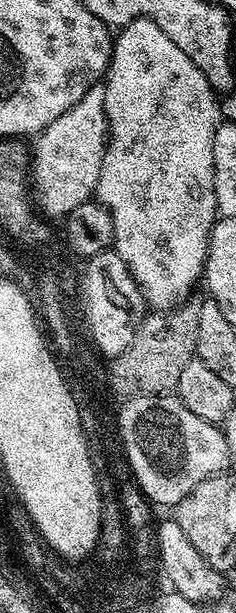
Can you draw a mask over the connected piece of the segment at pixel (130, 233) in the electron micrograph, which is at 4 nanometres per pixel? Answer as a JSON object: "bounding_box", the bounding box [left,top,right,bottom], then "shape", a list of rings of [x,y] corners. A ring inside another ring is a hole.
{"bounding_box":[95,19,219,311],"shape":[[[136,19],[116,32],[113,39],[113,55],[109,59],[109,69],[105,73],[103,86],[108,143],[102,159],[102,168],[99,169],[95,199],[109,210],[109,216],[113,222],[112,250],[116,251],[129,267],[146,304],[158,311],[167,311],[171,307],[178,307],[190,298],[194,294],[193,286],[202,282],[205,259],[208,257],[209,233],[219,219],[215,201],[213,158],[211,157],[213,134],[219,122],[219,99],[210,87],[207,77],[203,77],[203,73],[195,65],[195,61],[191,61],[191,57],[187,57],[187,53],[183,53],[183,49],[179,49],[179,45],[175,45],[175,41],[171,41],[171,37],[167,37],[167,33],[163,33],[163,29],[159,29],[159,25],[155,25],[155,21],[150,19]]]}

